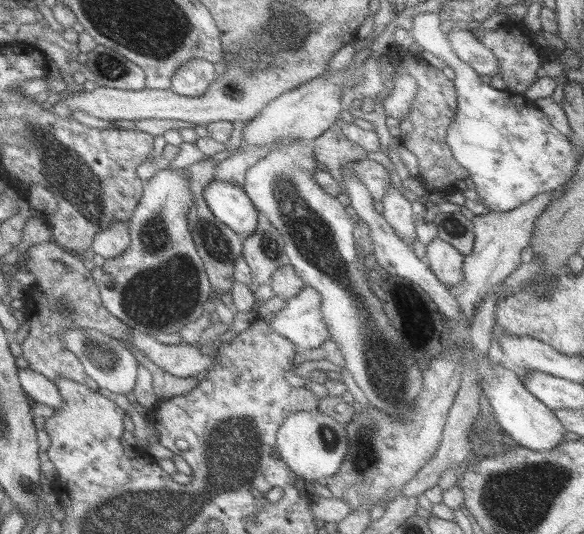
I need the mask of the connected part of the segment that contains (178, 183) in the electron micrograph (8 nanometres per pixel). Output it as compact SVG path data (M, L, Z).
M184 169L157 171L145 182L141 198L129 219L129 247L119 257L105 259L101 267L92 269L103 307L131 330L152 336L179 332L187 323L196 321L206 310L213 289L187 224L187 211L191 203L193 195L188 180L184 177Z

